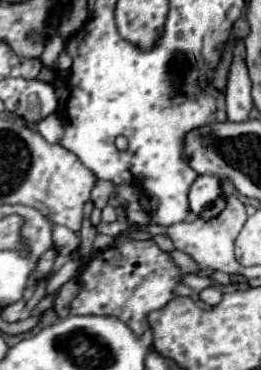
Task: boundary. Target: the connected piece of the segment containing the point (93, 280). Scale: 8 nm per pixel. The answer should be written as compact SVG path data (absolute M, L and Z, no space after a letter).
M127 240L97 252L79 274L79 280L83 290L71 302L71 314L123 318L133 334L141 336L149 328L149 312L163 308L173 298L173 290L181 280L181 270L153 240Z

